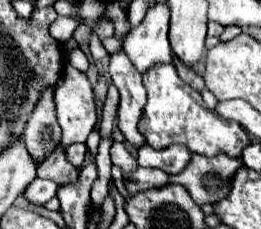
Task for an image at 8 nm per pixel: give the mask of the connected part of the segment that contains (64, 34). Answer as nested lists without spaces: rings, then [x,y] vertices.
[[[59,16],[59,18],[51,24],[49,34],[55,36],[55,40],[59,40],[59,42],[67,42],[67,40],[73,36],[75,28],[77,28],[77,22],[75,22],[73,18],[67,18],[67,16],[63,18],[63,16]]]

